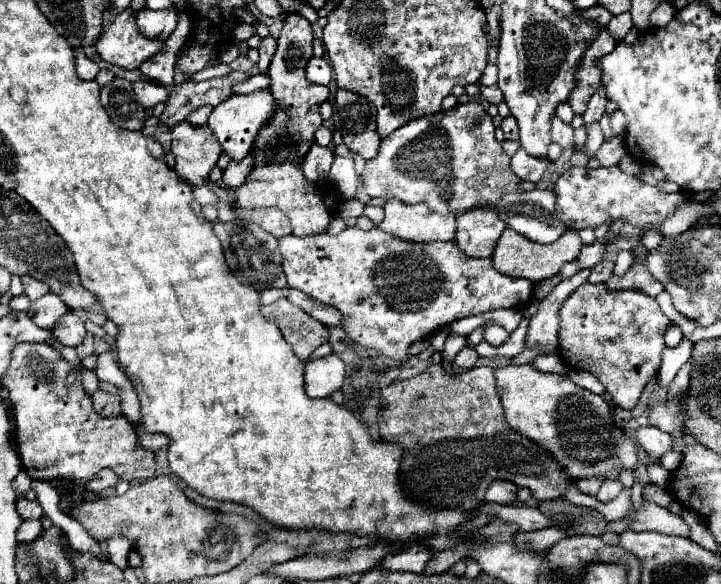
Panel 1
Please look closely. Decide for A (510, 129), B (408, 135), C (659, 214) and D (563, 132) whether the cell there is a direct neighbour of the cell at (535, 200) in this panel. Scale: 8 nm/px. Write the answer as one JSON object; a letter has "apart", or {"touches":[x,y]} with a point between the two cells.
{"A":"apart","B":{"touches":[505,194]},"C":{"touches":[556,210]},"D":"apart"}

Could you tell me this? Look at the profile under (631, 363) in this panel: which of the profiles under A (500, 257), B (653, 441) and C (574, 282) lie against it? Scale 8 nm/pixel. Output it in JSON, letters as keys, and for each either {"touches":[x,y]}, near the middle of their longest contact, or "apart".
{"A":"apart","B":"apart","C":{"touches":[558,314]}}

